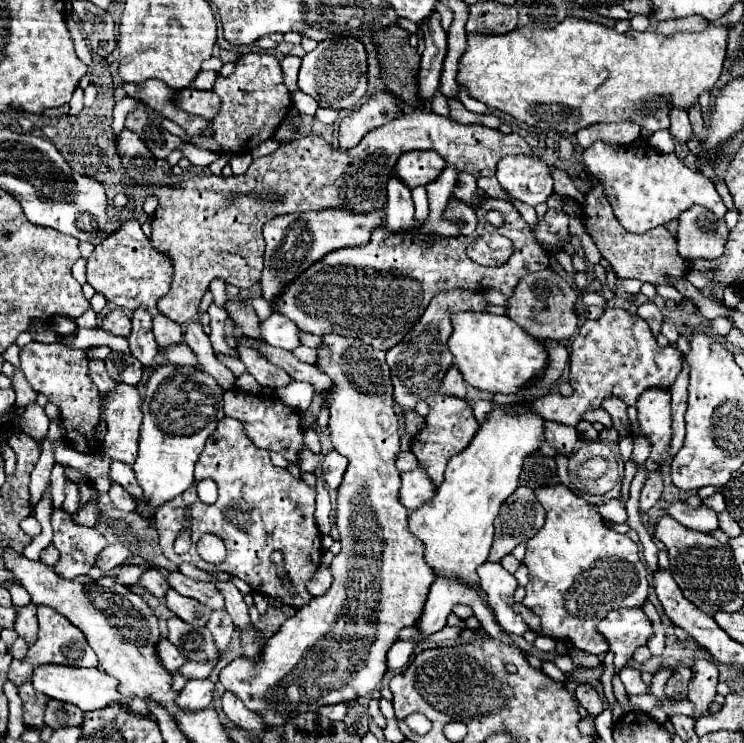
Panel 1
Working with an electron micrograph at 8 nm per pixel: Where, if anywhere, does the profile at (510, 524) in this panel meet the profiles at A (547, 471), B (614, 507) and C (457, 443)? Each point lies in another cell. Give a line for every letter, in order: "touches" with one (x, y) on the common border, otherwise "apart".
A: touches (527, 486)
B: apart
C: apart

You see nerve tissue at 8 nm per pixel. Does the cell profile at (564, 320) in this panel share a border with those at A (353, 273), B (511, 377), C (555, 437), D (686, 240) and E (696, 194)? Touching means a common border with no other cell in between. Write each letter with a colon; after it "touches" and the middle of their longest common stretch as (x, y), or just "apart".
A: touches (526, 274)
B: touches (523, 328)
C: apart
D: apart
E: apart

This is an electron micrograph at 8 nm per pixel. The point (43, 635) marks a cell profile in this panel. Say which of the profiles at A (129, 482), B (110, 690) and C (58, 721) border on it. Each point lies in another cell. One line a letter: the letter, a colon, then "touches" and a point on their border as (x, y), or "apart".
A: apart
B: touches (60, 665)
C: apart

